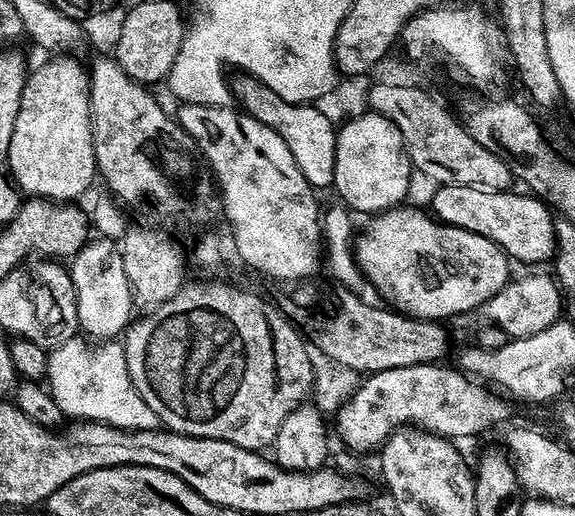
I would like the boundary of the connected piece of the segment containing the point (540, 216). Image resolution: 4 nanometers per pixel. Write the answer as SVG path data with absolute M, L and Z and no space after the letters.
M438 186L431 211L437 222L446 227L479 233L479 237L498 243L510 260L545 263L559 247L559 235L556 230L553 232L553 219L549 216L550 208L539 198L513 194L482 194L476 190Z

